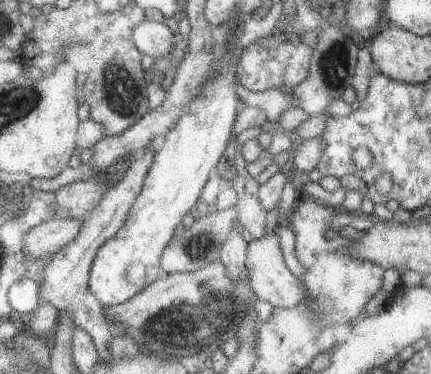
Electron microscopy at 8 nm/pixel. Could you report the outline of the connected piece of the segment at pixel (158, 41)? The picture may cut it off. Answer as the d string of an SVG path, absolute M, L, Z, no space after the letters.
M139 21L131 29L131 39L129 39L139 51L141 57L153 57L155 61L165 57L173 49L173 33L165 23L155 23L155 21Z

